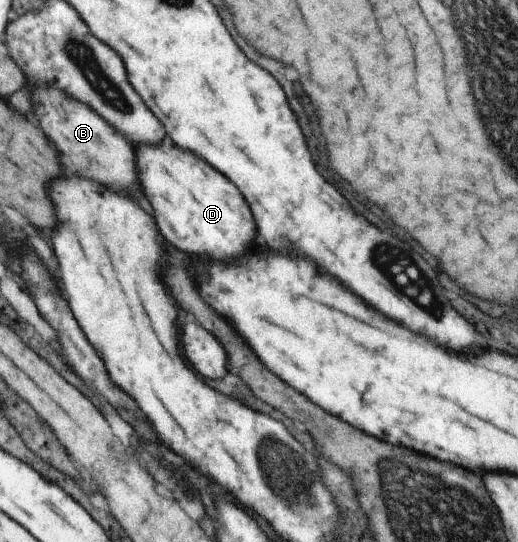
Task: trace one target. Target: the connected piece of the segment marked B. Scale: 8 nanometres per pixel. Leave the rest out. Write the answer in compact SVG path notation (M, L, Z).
M42 85L33 90L33 118L38 122L48 140L52 138L52 146L56 146L56 150L60 150L60 154L64 152L64 164L68 174L76 172L78 176L84 178L92 178L98 180L102 184L106 184L110 190L120 192L120 190L128 190L132 192L132 188L138 184L136 174L134 174L134 156L132 150L128 146L128 141L110 124L108 121L96 112L91 106L85 102L73 99L65 90L57 89L56 85Z

